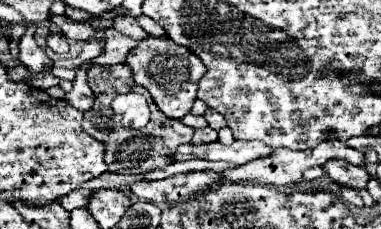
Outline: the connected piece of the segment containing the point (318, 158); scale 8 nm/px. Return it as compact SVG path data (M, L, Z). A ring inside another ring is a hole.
M322 142L318 144L316 148L308 148L308 150L288 150L288 148L276 148L270 156L264 156L264 158L256 158L256 160L250 160L242 166L236 166L236 168L228 168L222 172L224 180L226 182L234 182L234 184L246 184L246 182L252 182L252 184L274 184L274 186L292 186L292 184L298 184L302 180L302 174L304 170L312 168L312 166L318 166L318 164L324 164L326 160L330 158L344 158L352 164L364 164L364 150L356 150L356 148L350 148L346 146L344 142Z

